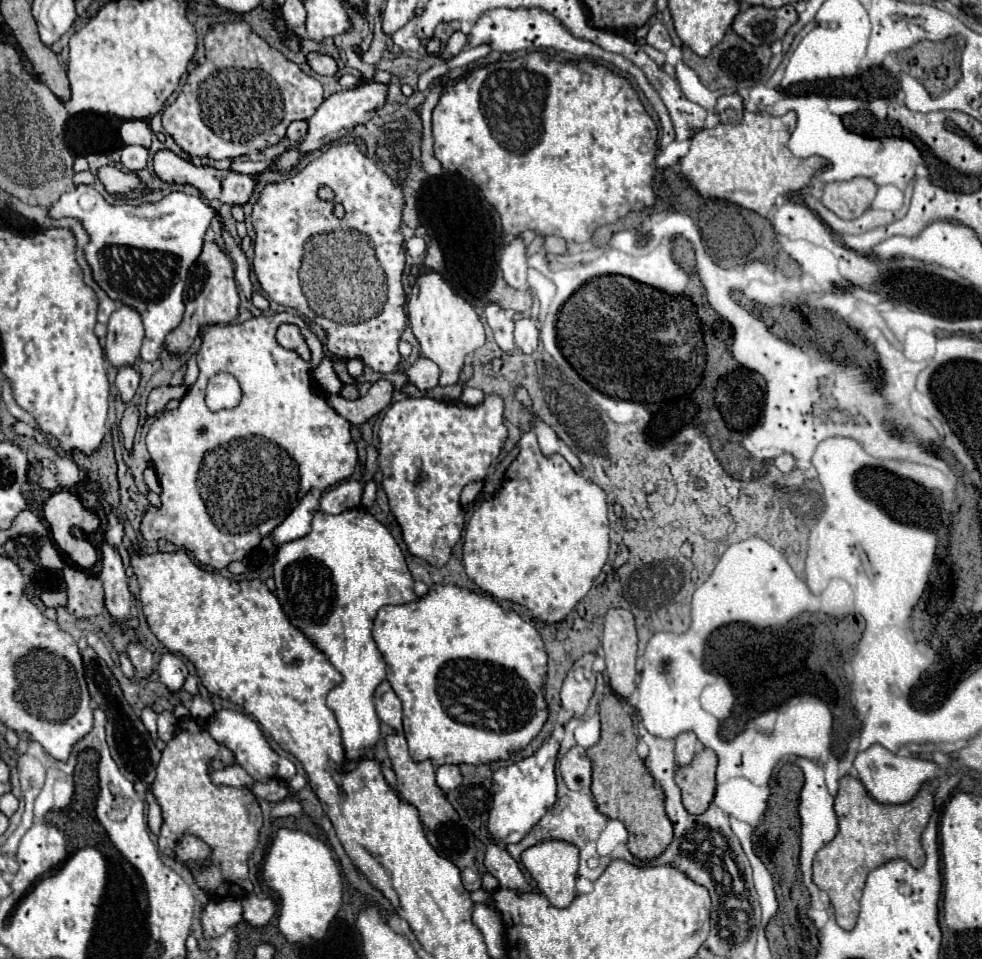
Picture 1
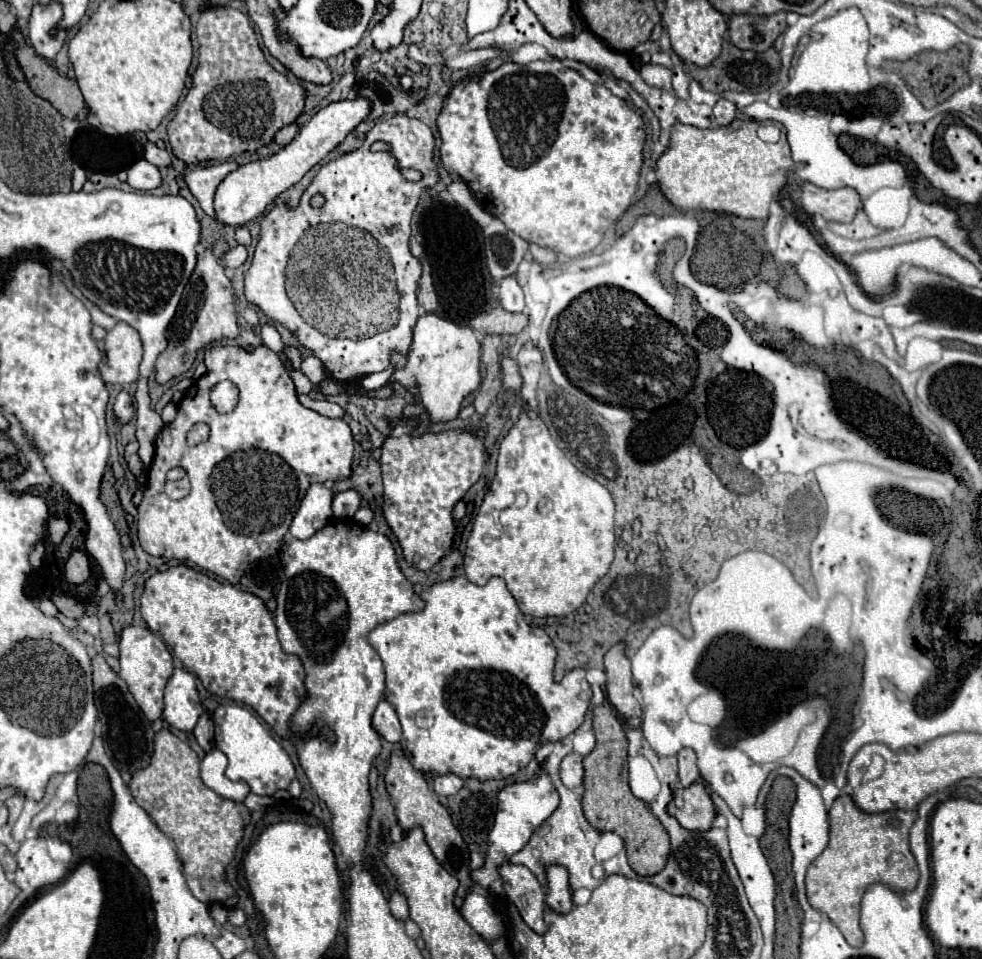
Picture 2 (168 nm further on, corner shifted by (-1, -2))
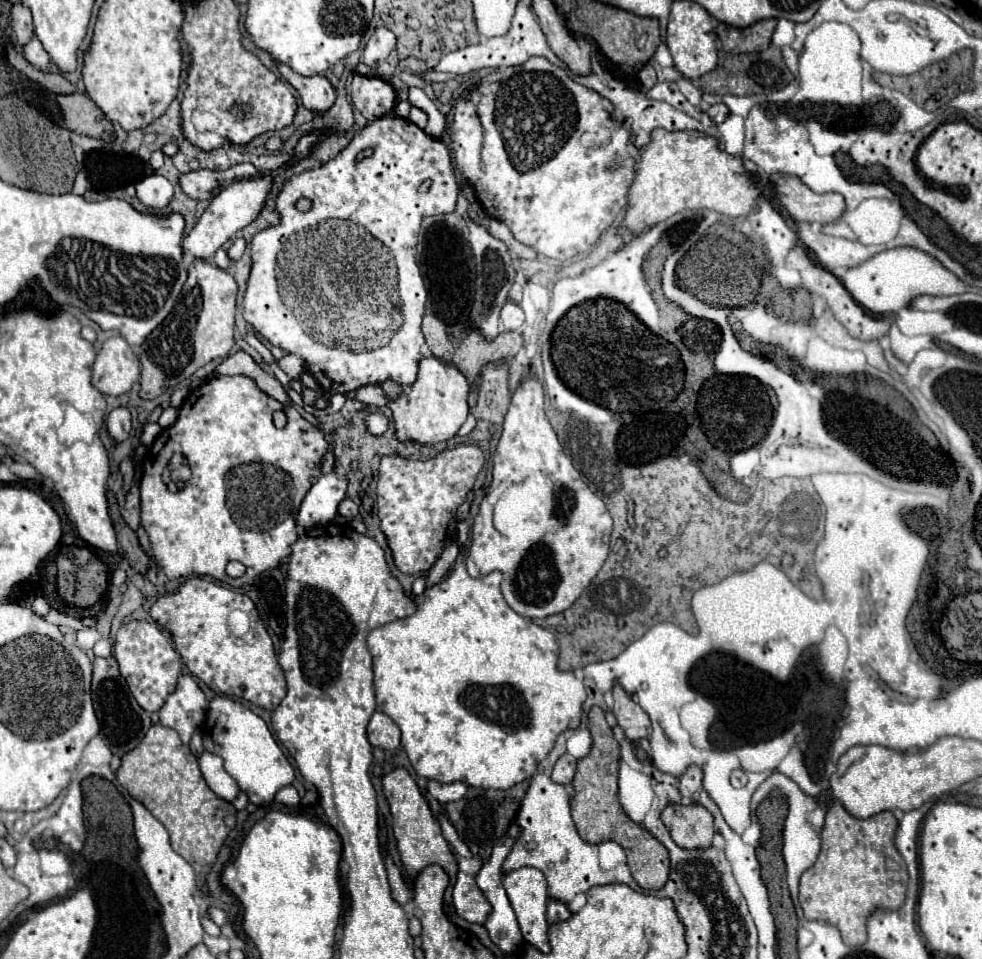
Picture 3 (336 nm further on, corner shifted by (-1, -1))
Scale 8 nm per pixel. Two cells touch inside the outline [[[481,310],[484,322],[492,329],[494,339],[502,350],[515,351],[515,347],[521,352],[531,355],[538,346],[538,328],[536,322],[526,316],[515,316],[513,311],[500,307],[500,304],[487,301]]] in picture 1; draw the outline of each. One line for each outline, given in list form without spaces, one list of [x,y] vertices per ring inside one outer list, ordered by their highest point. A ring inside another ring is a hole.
[[[487,301],[483,304],[484,312],[481,310],[484,322],[492,329],[494,339],[502,350],[509,352],[515,351],[515,338],[513,336],[515,319],[513,311],[500,307],[500,304]]]
[[[516,316],[513,336],[515,338],[515,347],[521,352],[531,355],[538,346],[538,328],[536,322],[526,316]]]

